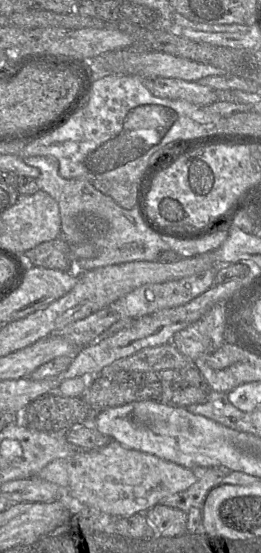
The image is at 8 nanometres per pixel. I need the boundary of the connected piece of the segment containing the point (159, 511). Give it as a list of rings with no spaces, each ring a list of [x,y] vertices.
[[[156,504],[145,516],[155,537],[178,537],[187,533],[187,513],[179,509]]]

